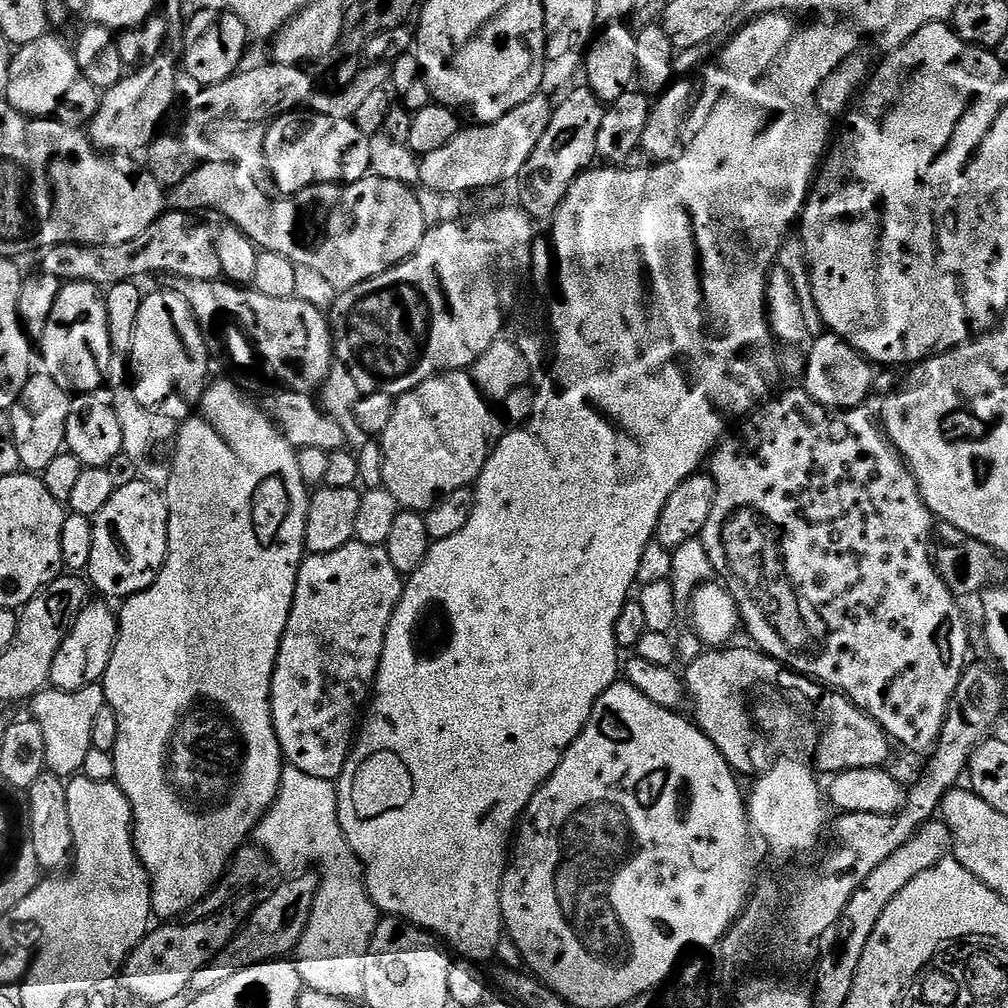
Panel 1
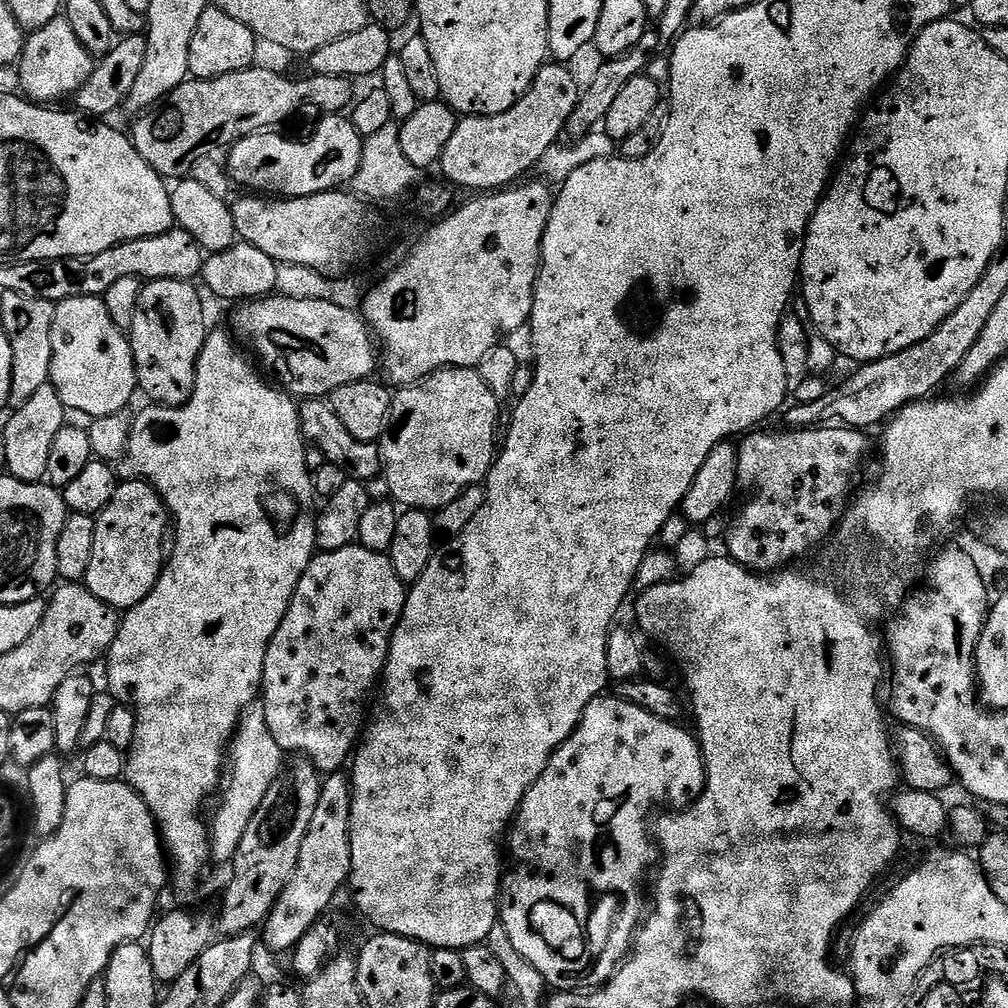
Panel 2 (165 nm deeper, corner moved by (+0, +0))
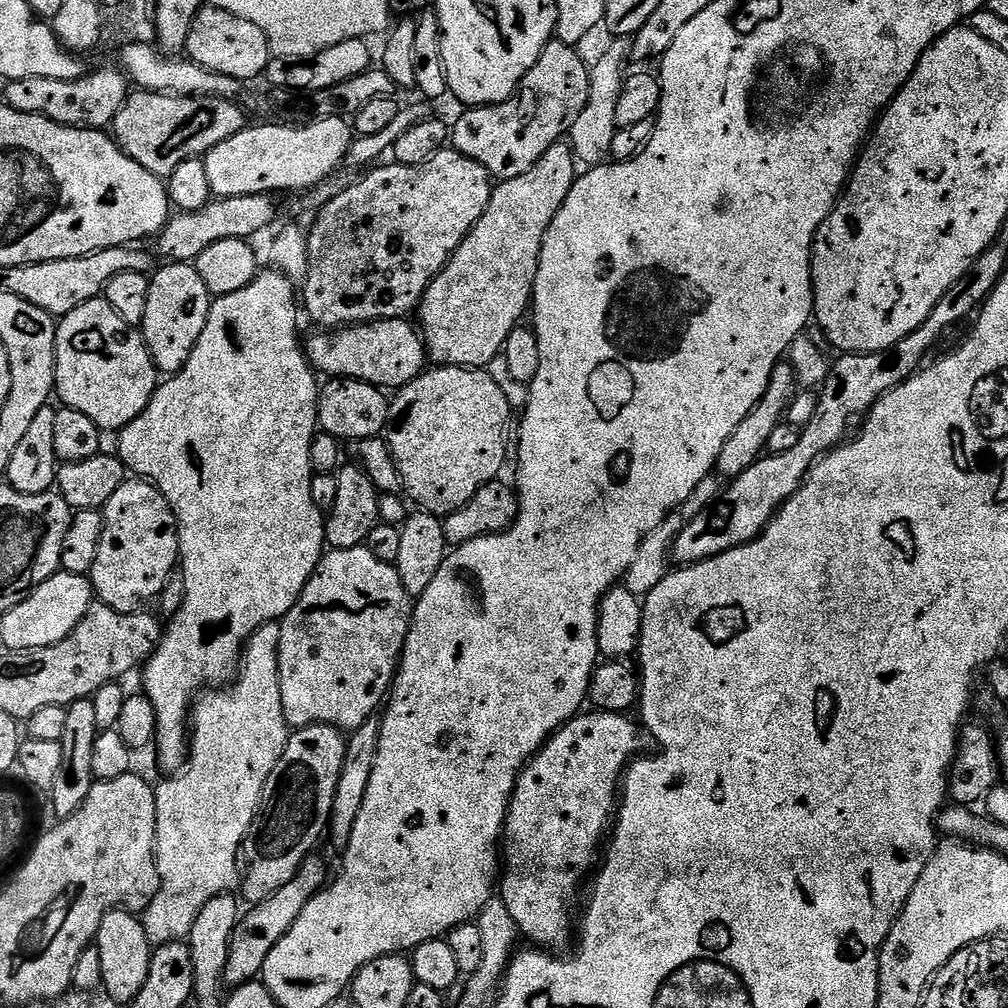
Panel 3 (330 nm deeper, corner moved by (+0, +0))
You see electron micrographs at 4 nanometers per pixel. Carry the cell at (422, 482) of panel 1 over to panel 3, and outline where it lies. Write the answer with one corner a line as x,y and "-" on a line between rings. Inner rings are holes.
451,366
429,367
406,387
399,389
391,397
390,404
393,409
404,408
404,413
396,429
394,424
387,433
386,443
392,450
403,491
413,505
416,503
417,509
441,518
454,514
454,510
462,510
462,506
466,506
466,502
470,502
470,498
474,498
482,486
501,475
504,455
510,452
505,429
514,409
507,404
498,382
494,382
487,371

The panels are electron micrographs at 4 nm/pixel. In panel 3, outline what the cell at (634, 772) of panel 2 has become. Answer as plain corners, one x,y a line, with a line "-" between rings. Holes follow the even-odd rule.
591,711
577,714
567,724
563,724
524,765
508,807
508,821
502,833
502,879
498,884
498,896
506,902
506,910
510,910
510,918
514,918
519,935
523,939
525,936
533,940
536,943
533,945
540,950
564,948
571,936
573,939
574,916
572,920
568,913
568,899
575,894
584,875
588,871
589,875
597,863
596,847
600,839
602,844
609,835
618,811
618,789
622,777
641,751
641,729
635,723
632,725
627,715

